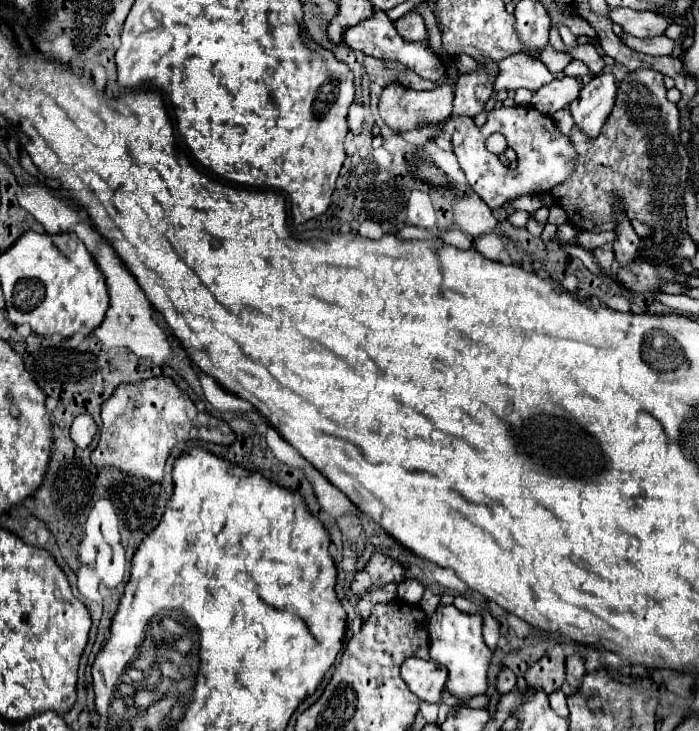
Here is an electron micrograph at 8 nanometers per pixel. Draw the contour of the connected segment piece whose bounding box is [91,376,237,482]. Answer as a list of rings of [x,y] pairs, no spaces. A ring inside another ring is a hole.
[[[159,376],[159,378],[141,380],[137,384],[121,384],[113,392],[113,396],[101,404],[101,436],[91,454],[91,460],[95,462],[95,466],[113,466],[135,478],[161,482],[165,462],[167,462],[173,446],[183,444],[183,442],[193,442],[193,440],[207,440],[207,438],[209,438],[209,442],[229,446],[235,442],[237,436],[223,420],[215,420],[207,414],[199,414],[195,404],[191,402],[191,398],[181,388],[177,388],[177,384],[171,378]]]

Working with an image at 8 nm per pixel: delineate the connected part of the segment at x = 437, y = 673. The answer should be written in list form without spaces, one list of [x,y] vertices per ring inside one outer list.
[[[407,658],[401,666],[401,678],[423,702],[439,702],[447,680],[447,670],[423,658]]]

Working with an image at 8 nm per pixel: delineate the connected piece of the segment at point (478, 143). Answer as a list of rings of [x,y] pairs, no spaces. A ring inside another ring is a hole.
[[[513,106],[499,108],[487,114],[487,122],[479,128],[471,118],[457,118],[453,130],[453,152],[467,176],[471,188],[483,198],[489,208],[499,208],[507,200],[525,194],[541,194],[565,182],[579,164],[579,154],[569,136],[565,136],[553,122],[551,116],[531,108],[531,106]],[[493,132],[505,136],[509,148],[517,152],[517,166],[507,168],[495,154],[485,148],[485,138]]]

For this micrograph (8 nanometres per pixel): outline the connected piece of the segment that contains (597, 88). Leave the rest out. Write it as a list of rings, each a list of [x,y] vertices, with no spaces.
[[[603,72],[595,76],[589,84],[585,84],[579,96],[571,102],[569,110],[573,114],[575,124],[587,134],[599,134],[607,114],[611,112],[617,98],[617,80],[611,72]]]

